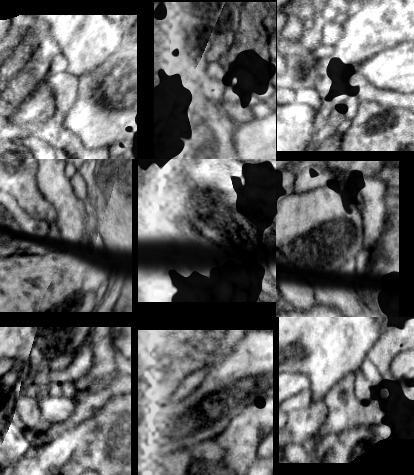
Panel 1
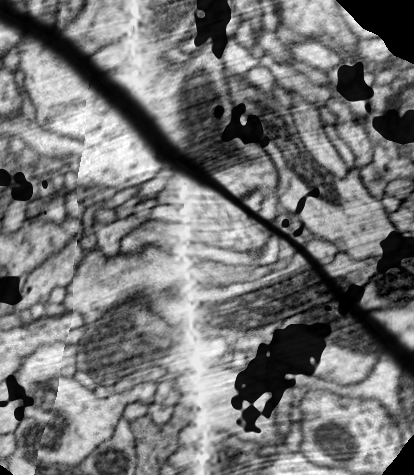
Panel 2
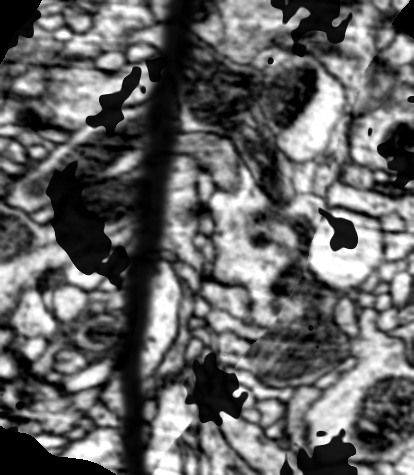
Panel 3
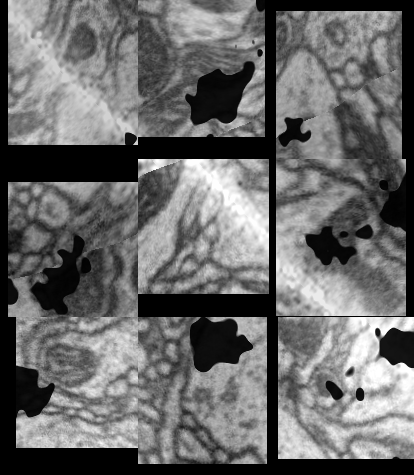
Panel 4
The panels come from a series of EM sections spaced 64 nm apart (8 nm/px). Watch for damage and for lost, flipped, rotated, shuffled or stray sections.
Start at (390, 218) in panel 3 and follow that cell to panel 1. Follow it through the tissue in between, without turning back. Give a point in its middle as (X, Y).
(309, 95)

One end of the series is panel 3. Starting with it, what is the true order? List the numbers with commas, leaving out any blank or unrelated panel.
3, 1, 2, 4

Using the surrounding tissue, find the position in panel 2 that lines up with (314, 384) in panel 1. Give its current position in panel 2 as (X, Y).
(349, 173)

